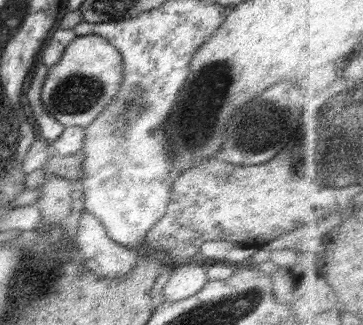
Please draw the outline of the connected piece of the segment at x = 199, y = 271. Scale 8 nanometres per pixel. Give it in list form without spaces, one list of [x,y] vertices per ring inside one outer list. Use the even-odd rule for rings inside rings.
[[[194,263],[194,266],[172,265],[161,297],[174,302],[196,294],[209,281],[207,267],[200,263]]]

